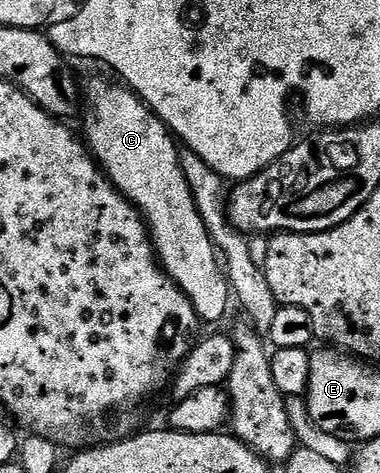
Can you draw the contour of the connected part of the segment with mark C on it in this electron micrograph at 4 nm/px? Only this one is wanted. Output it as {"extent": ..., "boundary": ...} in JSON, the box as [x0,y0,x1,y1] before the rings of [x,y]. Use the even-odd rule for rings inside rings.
{"extent":[84,80,233,325],"boundary":[[[95,80],[85,88],[85,112],[91,117],[84,122],[87,131],[85,143],[92,156],[95,157],[103,173],[111,180],[111,185],[131,201],[143,216],[143,222],[151,233],[151,243],[155,246],[155,254],[159,257],[164,272],[177,287],[187,295],[195,308],[196,314],[204,325],[215,324],[227,312],[227,303],[232,303],[233,293],[228,285],[220,257],[215,244],[205,230],[205,222],[201,222],[201,214],[197,214],[197,206],[193,202],[193,194],[189,190],[189,182],[185,182],[185,174],[179,161],[180,145],[170,128],[122,83],[110,84],[107,80]]]}

